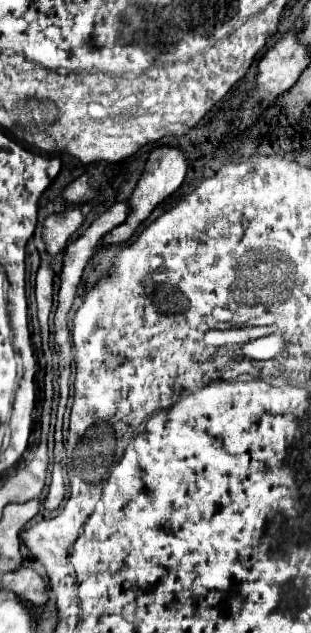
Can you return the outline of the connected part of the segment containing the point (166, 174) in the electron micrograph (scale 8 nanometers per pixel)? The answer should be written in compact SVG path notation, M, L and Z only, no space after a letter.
M157 147L151 151L147 163L145 163L145 169L143 169L143 175L131 195L131 199L127 201L129 205L129 215L125 219L125 223L121 223L119 227L115 227L111 233L107 233L101 241L103 247L113 247L113 245L119 245L119 243L125 243L135 231L137 227L151 215L151 211L165 199L169 197L171 193L175 193L179 189L179 185L183 183L185 179L185 173L187 173L187 161L185 161L185 155L181 153L181 149L175 149L175 147Z

